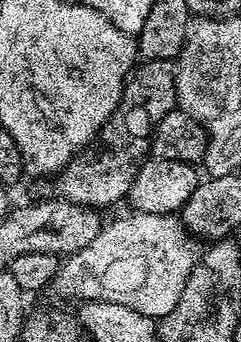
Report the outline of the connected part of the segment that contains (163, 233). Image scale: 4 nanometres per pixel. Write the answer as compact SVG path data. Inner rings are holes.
M142 211L128 214L110 223L108 220L99 237L95 237L87 249L79 249L79 253L68 256L51 287L65 299L127 305L127 309L135 309L135 313L160 321L175 309L175 305L179 305L187 277L191 277L191 269L195 269L201 258L202 248L176 214Z

